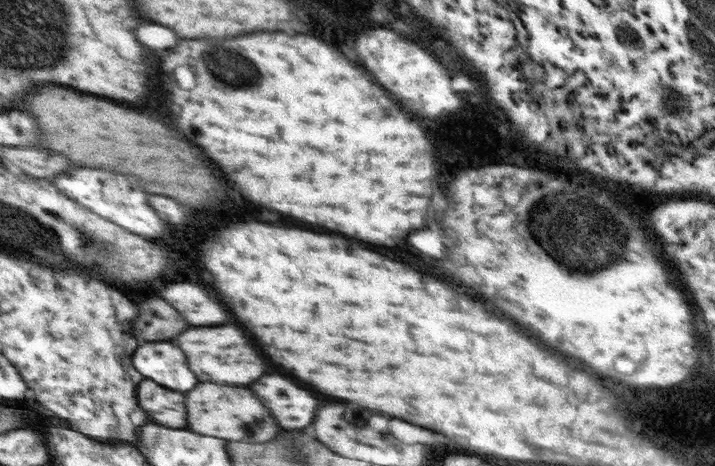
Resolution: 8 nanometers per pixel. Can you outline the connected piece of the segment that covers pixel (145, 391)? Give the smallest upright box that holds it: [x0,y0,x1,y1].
[140,380,186,428]

